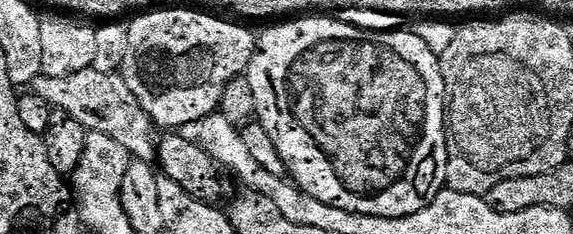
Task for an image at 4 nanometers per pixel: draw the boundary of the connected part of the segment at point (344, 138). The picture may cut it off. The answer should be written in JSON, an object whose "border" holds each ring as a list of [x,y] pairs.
{"border":[[[305,16],[270,26],[273,27],[263,34],[261,32],[256,39],[255,54],[246,78],[256,100],[256,119],[261,122],[270,140],[277,144],[294,185],[320,202],[369,216],[404,218],[413,216],[413,212],[419,212],[429,205],[447,184],[447,89],[439,67],[440,55],[436,51],[434,54],[425,39],[410,34],[407,28],[364,30],[358,24],[331,16]]]}

